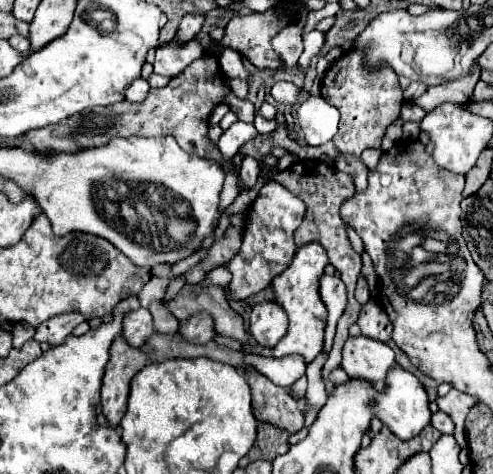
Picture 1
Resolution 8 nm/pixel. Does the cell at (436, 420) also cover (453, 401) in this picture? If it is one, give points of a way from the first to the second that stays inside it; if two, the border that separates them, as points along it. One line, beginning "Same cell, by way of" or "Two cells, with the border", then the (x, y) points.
Two cells, with the border (440, 410), (447, 413), (447, 415), (450, 415), (451, 421), (454, 425), (453, 434)

